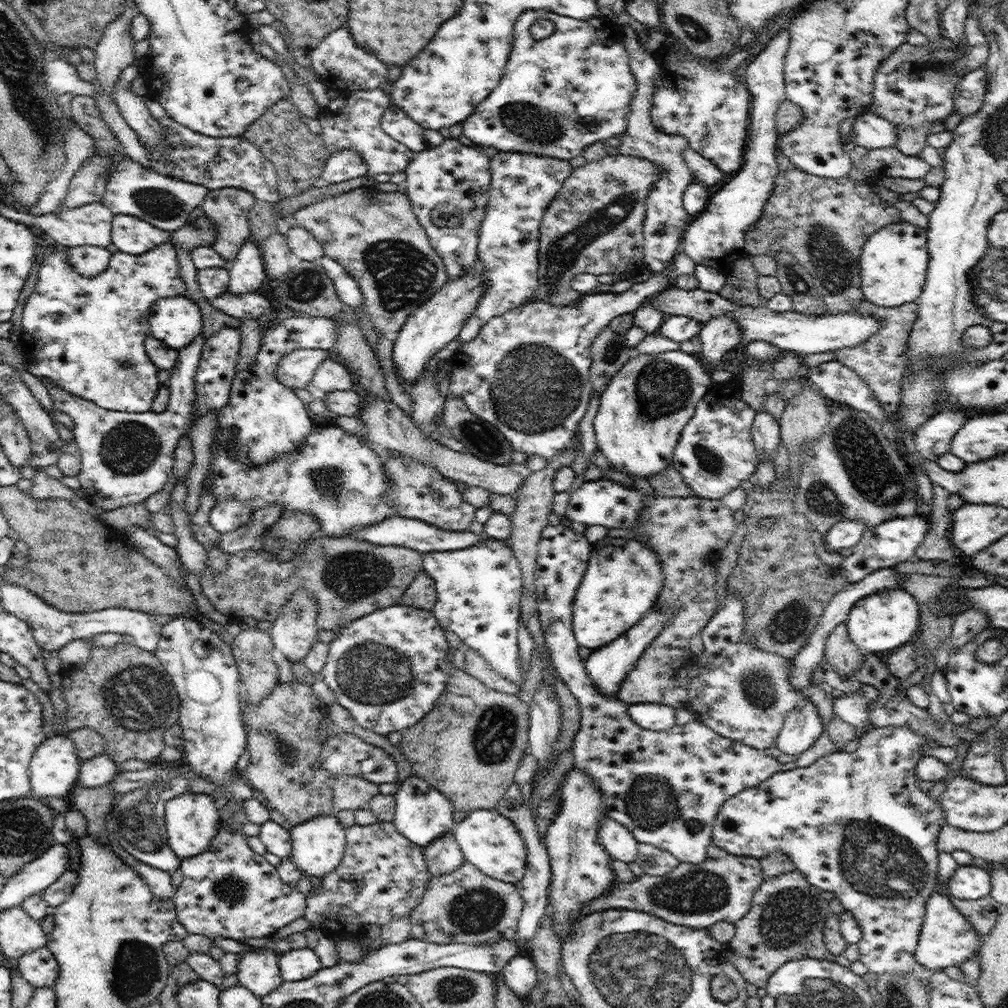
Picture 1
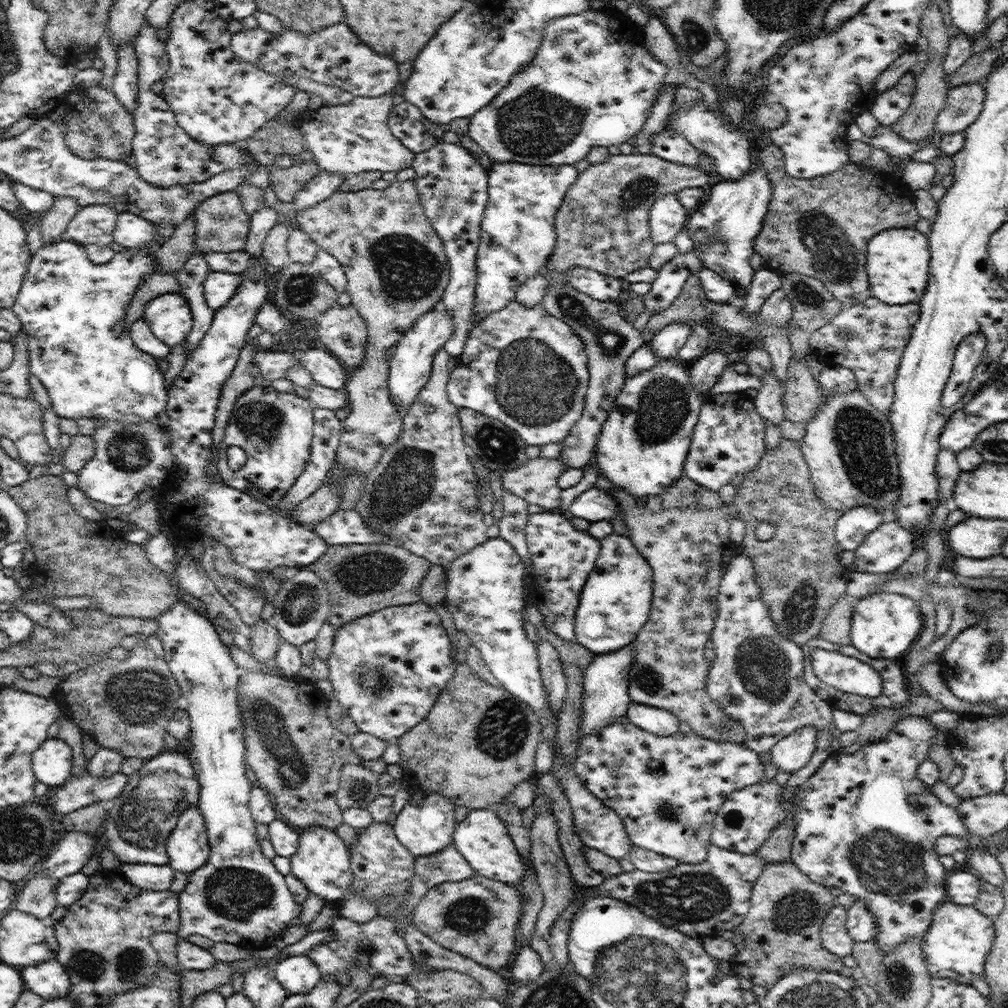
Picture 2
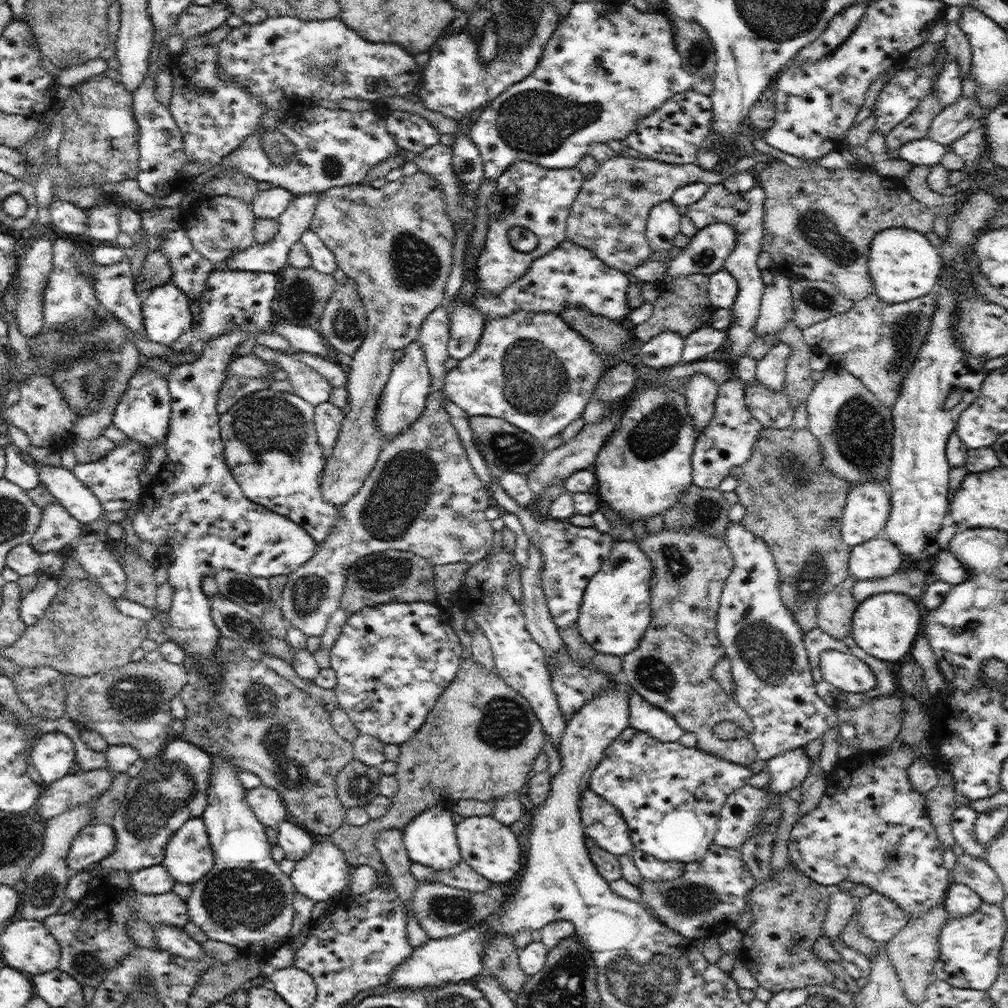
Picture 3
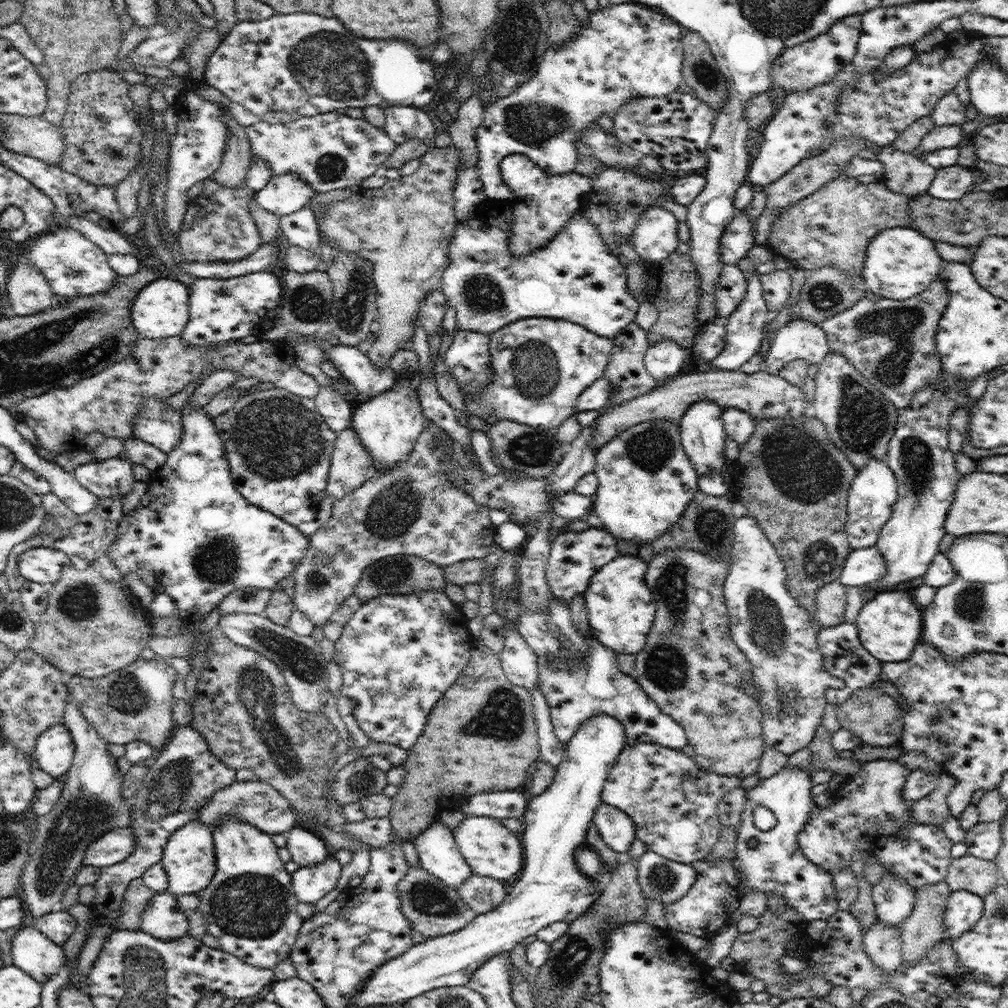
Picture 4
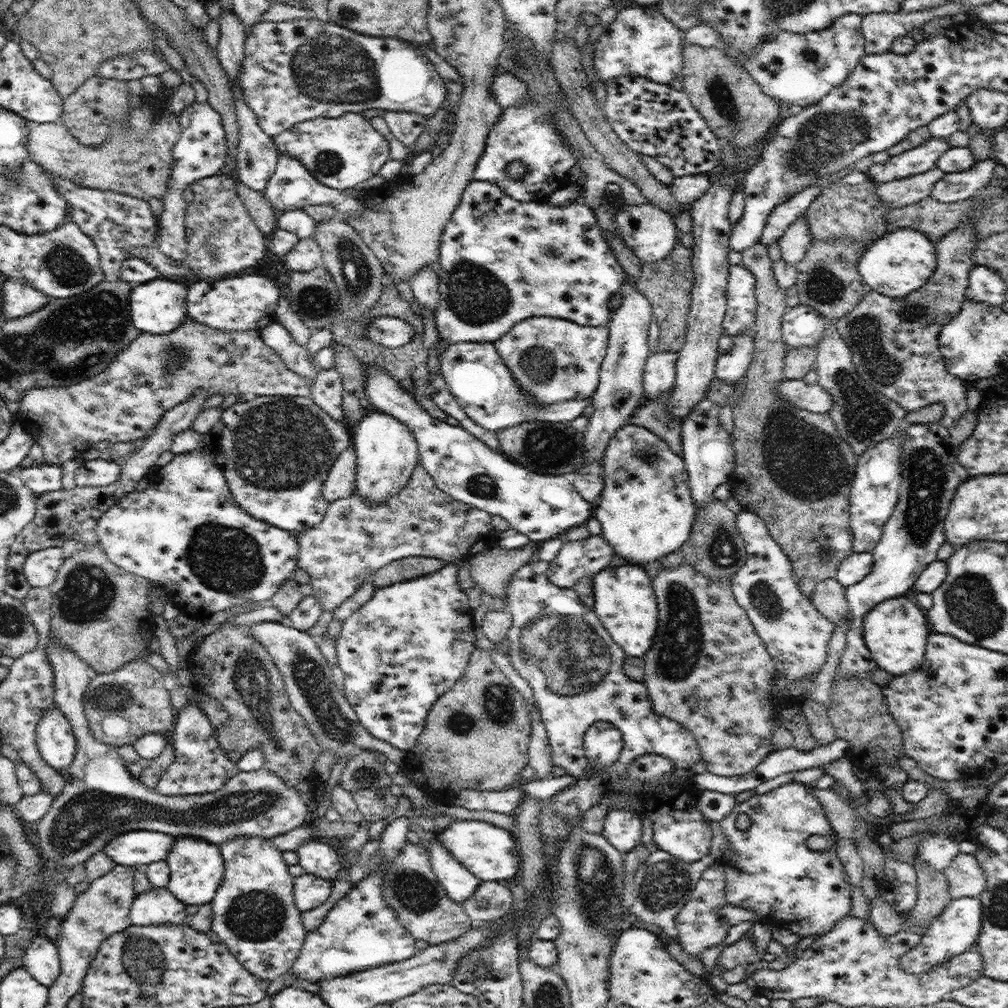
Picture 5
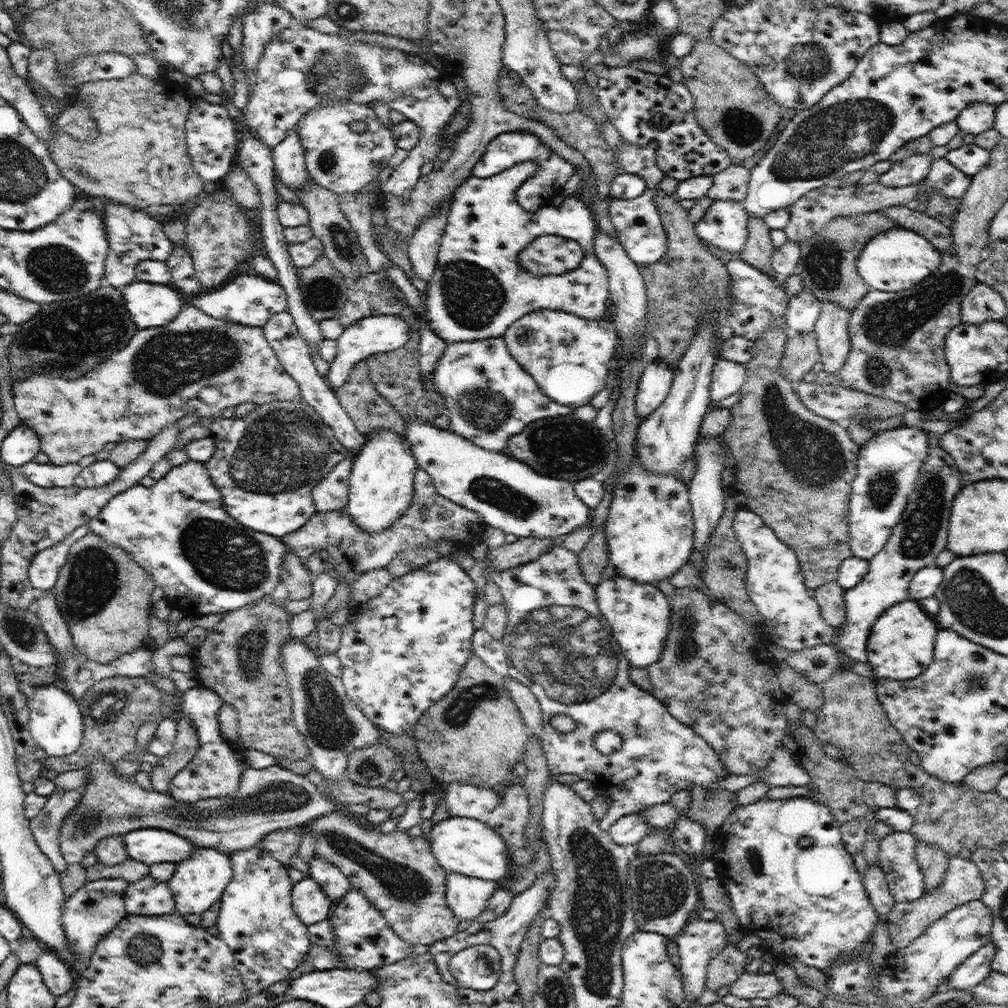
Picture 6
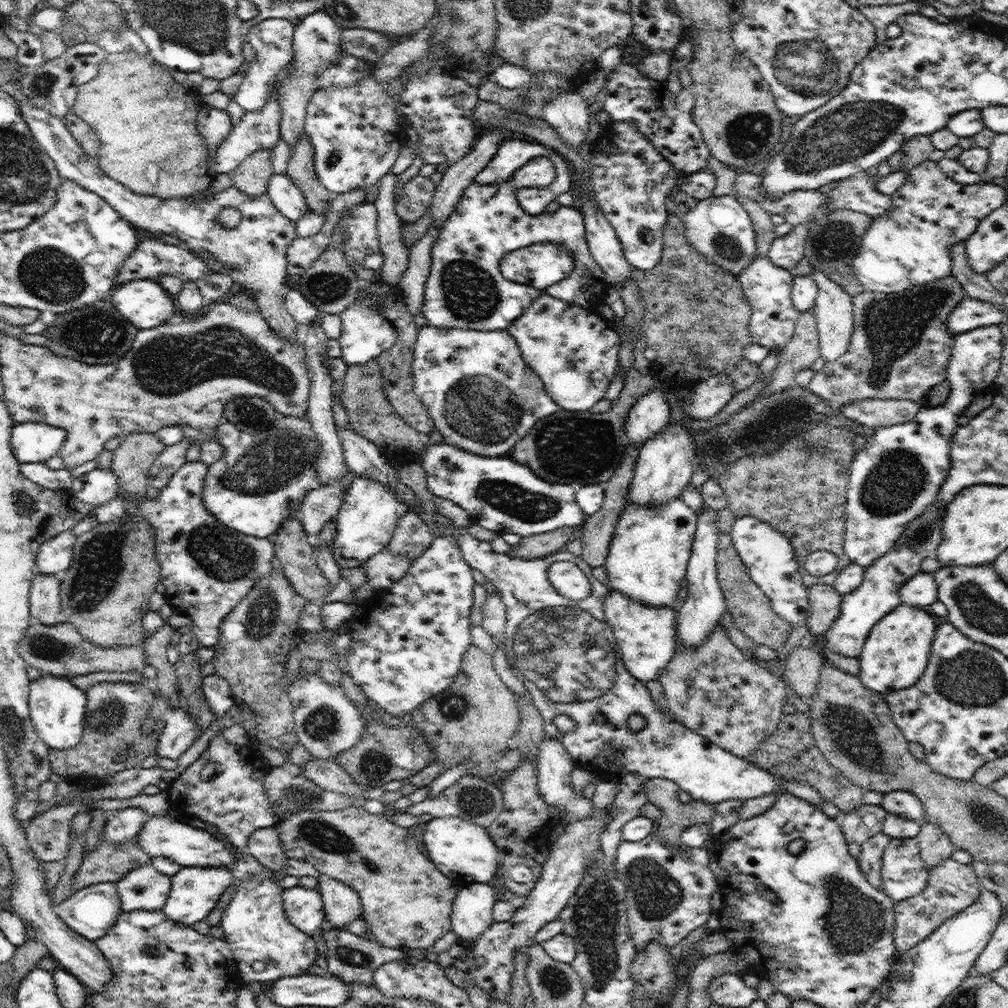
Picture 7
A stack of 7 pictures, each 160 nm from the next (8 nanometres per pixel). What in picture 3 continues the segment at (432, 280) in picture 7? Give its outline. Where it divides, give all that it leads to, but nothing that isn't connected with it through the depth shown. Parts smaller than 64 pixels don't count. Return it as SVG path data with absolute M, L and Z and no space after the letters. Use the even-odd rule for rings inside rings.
M566 239L554 250L532 262L525 275L509 284L499 295L483 295L477 288L475 290L475 307L485 321L494 320L499 316L510 316L519 310L558 314L565 308L577 306L577 308L585 308L594 314L601 314L601 316L615 320L615 322L621 322L631 311L627 303L627 292L631 278L631 275L603 263L592 251Z

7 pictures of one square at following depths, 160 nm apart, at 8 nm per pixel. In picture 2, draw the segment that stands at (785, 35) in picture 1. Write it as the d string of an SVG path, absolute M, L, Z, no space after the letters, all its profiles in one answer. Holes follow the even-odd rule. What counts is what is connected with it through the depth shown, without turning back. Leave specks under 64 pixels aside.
M761 160L740 180L720 181L712 185L707 201L690 213L686 224L704 267L723 275L737 287L749 290L755 273L750 264L755 253L753 240L762 230L771 196L771 184Z

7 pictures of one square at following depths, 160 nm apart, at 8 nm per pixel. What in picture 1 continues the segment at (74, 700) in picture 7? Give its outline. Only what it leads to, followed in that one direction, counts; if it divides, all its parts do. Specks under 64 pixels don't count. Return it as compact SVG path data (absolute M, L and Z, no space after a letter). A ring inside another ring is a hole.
M66 734L47 737L30 761L30 796L42 800L47 796L62 797L72 791L80 762L75 744Z

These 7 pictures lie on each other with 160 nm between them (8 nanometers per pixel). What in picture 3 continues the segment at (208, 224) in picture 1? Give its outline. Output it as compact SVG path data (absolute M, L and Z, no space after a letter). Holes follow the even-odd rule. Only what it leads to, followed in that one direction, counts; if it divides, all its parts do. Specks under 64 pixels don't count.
M160 249L149 251L143 261L139 276L135 277L135 292L143 297L154 287L168 283L172 275L167 256Z

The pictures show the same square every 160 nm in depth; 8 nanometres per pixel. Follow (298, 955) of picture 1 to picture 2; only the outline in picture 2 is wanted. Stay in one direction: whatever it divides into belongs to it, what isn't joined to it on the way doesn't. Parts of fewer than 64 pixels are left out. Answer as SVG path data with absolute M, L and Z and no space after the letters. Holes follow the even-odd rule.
M308 954L287 957L273 969L288 996L310 992L322 978L318 966Z

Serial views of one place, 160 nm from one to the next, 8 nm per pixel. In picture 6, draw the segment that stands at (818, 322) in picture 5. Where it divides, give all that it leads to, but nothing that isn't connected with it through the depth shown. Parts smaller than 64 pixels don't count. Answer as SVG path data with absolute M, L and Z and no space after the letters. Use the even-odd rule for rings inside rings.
M801 291L793 297L789 297L789 305L786 313L786 322L790 335L808 334L815 331L815 322L820 316L822 308L813 292Z

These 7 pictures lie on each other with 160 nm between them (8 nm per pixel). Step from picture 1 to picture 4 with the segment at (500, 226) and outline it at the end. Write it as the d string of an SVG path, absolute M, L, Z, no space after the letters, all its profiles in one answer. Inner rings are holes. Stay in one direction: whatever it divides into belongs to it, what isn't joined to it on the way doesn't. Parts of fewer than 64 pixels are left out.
M517 152L508 155L500 163L502 178L513 196L506 200L514 207L512 232L508 238L508 252L521 257L532 249L540 248L557 235L565 227L571 216L583 205L594 179L582 176L577 172L567 172L556 176L548 176L544 169L538 168L526 155Z

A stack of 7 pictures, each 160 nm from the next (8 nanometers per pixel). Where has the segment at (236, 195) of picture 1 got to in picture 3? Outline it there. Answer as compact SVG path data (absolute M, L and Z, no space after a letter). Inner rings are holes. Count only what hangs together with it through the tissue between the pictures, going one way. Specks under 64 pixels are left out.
M228 195L205 196L196 205L183 210L181 229L189 236L194 250L214 264L225 262L237 252L257 242L255 220L256 216L249 202Z

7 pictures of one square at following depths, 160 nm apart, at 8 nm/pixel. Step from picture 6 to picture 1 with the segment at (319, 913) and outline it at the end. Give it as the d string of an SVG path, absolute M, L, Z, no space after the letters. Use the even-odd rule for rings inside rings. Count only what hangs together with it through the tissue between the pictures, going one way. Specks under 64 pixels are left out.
M337 814L322 815L294 826L291 831L291 842L290 860L297 865L303 875L322 878L334 872L342 861L346 848L346 830L340 825Z

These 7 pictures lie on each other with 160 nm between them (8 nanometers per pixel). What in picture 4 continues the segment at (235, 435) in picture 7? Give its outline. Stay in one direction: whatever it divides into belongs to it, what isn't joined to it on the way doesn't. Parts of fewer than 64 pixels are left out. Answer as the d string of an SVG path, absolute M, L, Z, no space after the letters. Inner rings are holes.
M278 387L252 394L245 392L232 409L213 421L226 451L232 481L248 504L279 516L306 536L312 536L326 524L332 516L334 501L326 490L337 432L318 414L314 399L302 398Z

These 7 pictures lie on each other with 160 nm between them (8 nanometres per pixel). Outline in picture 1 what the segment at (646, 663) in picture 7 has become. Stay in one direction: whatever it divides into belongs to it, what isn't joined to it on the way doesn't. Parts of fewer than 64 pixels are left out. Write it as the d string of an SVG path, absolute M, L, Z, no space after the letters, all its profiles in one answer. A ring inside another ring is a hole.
M606 535L592 543L592 554L573 602L573 633L579 646L597 650L632 628L657 604L663 580L658 555L643 541Z

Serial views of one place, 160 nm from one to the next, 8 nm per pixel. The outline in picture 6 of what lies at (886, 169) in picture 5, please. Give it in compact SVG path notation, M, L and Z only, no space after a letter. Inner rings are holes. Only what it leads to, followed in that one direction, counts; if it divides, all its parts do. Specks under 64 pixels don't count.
M930 152L915 154L900 162L892 163L892 167L887 172L880 174L878 182L888 187L900 187L920 183L927 178L932 164L929 154L931 155Z

